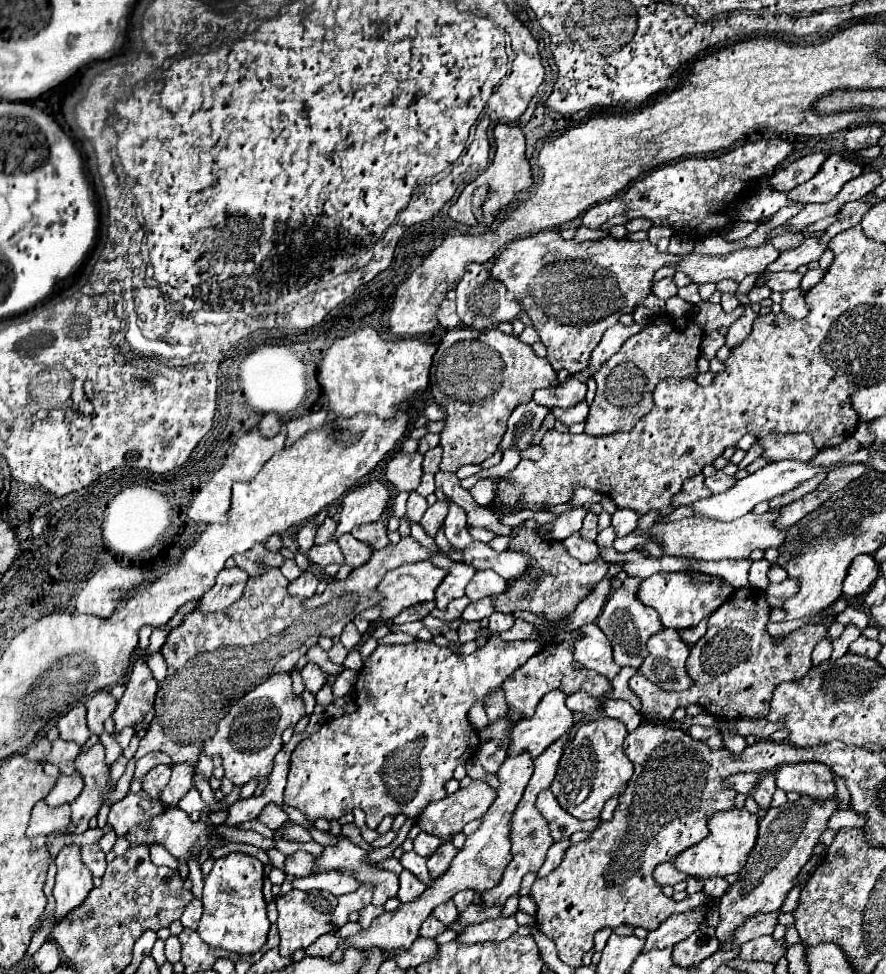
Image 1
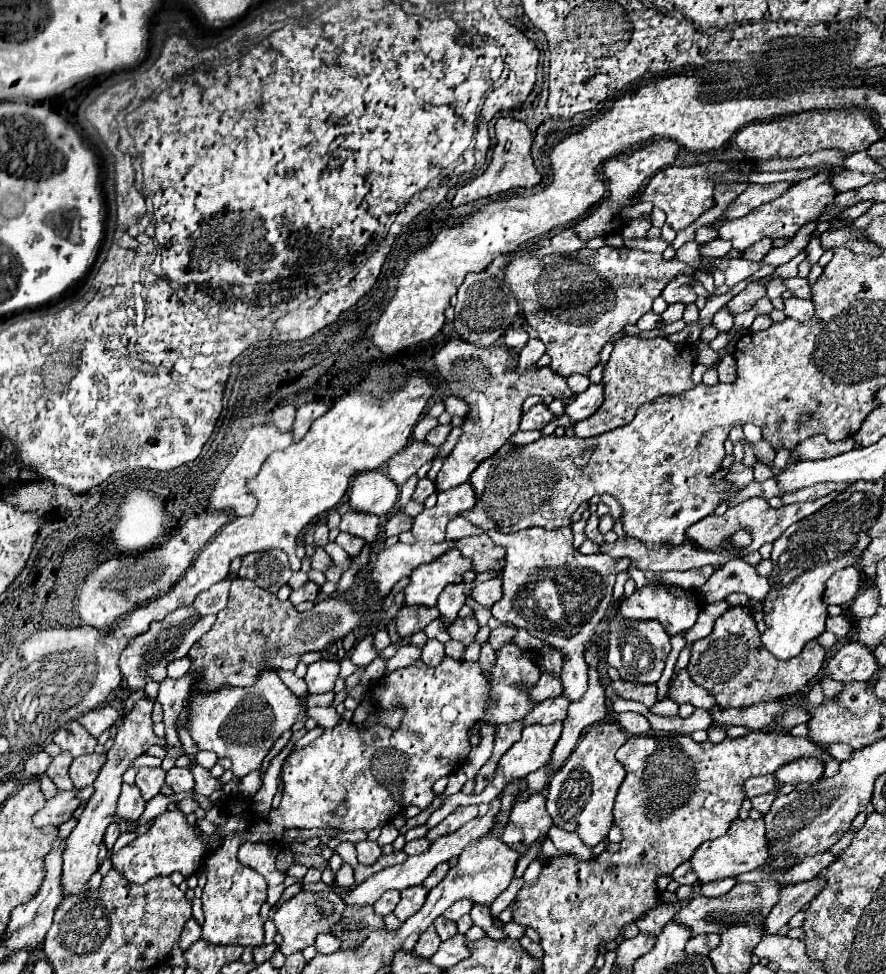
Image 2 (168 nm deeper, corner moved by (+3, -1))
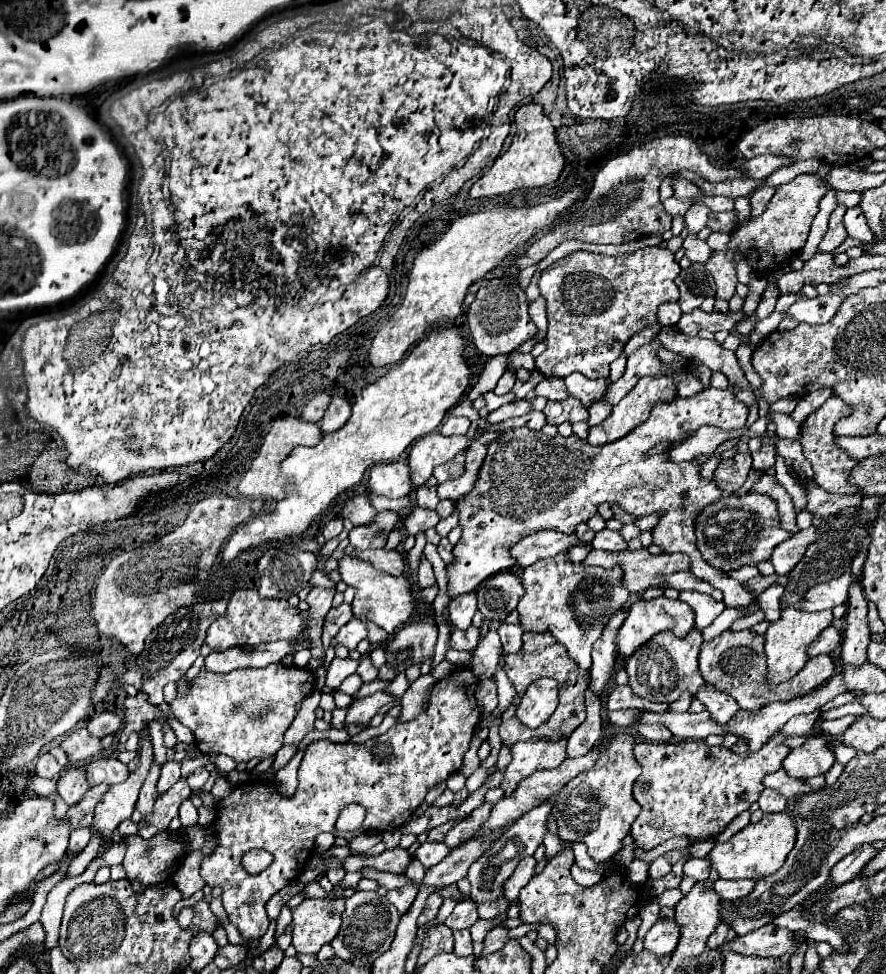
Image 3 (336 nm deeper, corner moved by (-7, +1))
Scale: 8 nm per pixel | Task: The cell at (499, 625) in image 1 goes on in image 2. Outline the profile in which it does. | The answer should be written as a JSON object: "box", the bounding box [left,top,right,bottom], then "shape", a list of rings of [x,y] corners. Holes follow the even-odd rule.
{"box":[490,625,516,651],"shape":[[[502,625],[502,627],[498,627],[498,629],[494,629],[494,631],[490,633],[490,645],[498,651],[498,649],[502,649],[506,643],[512,643],[514,635],[516,635],[516,629]]]}

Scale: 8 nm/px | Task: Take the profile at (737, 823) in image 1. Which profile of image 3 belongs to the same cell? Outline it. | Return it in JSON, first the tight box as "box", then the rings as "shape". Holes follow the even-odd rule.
{"box":[708,811,796,879],"shape":[[[786,811],[764,815],[758,823],[746,825],[726,843],[716,843],[714,849],[708,853],[708,861],[722,879],[760,879],[764,875],[776,873],[784,865],[788,853],[794,847],[794,841],[796,827]]]}

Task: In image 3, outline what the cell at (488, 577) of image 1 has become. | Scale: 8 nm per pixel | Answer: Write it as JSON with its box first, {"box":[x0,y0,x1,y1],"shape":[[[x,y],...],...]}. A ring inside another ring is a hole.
{"box":[476,571,524,621],"shape":[[[502,571],[486,579],[486,583],[482,583],[482,587],[476,589],[476,595],[478,595],[478,609],[484,619],[504,621],[504,617],[512,609],[516,609],[518,599],[522,599],[524,587],[514,573]]]}

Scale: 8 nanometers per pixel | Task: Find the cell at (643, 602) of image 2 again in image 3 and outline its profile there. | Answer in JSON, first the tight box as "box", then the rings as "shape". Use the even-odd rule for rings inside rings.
{"box":[618,597,694,657],"shape":[[[656,597],[650,601],[638,599],[636,603],[630,605],[628,609],[628,617],[622,623],[620,631],[618,631],[618,653],[622,657],[630,657],[642,643],[646,643],[652,635],[660,633],[660,631],[672,631],[676,637],[686,637],[692,629],[694,629],[694,611],[688,603],[682,603],[680,599],[668,599],[668,597]]]}

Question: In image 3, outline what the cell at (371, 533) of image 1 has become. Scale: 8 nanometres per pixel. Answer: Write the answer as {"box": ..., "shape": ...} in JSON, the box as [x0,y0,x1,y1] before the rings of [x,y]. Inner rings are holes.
{"box":[342,495,376,525],"shape":[[[358,495],[350,501],[346,501],[344,509],[342,509],[342,517],[350,519],[352,525],[370,525],[376,517],[376,509],[370,503],[368,495]]]}

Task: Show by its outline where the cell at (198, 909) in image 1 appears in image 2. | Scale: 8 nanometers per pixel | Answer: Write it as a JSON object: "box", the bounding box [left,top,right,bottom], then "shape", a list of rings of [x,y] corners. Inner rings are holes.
{"box":[180,919,202,951],"shape":[[[192,919],[192,921],[188,921],[188,925],[184,925],[184,931],[182,931],[182,935],[180,935],[180,949],[182,951],[186,951],[186,949],[190,949],[198,939],[202,937],[202,929],[200,929],[200,925]]]}

